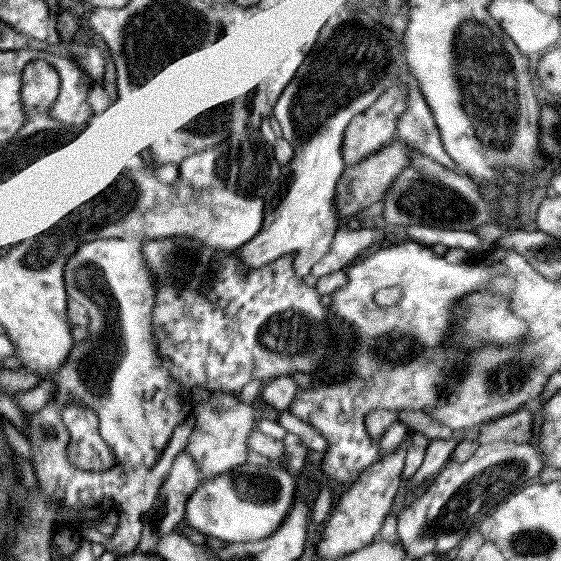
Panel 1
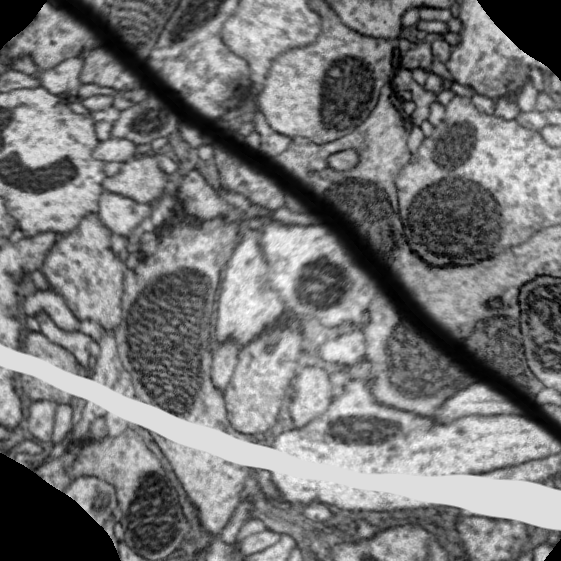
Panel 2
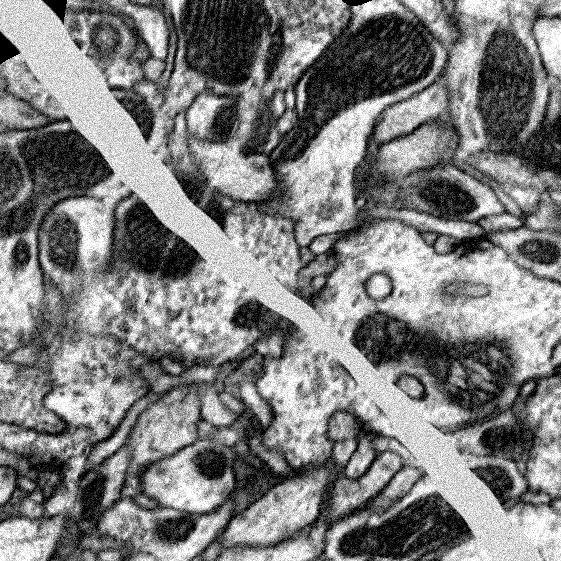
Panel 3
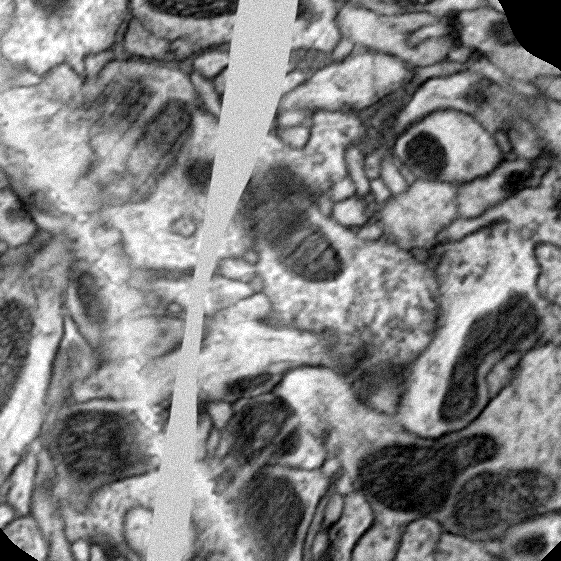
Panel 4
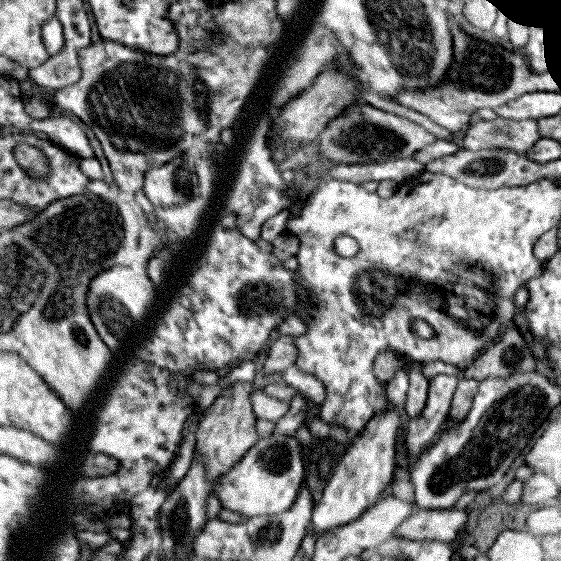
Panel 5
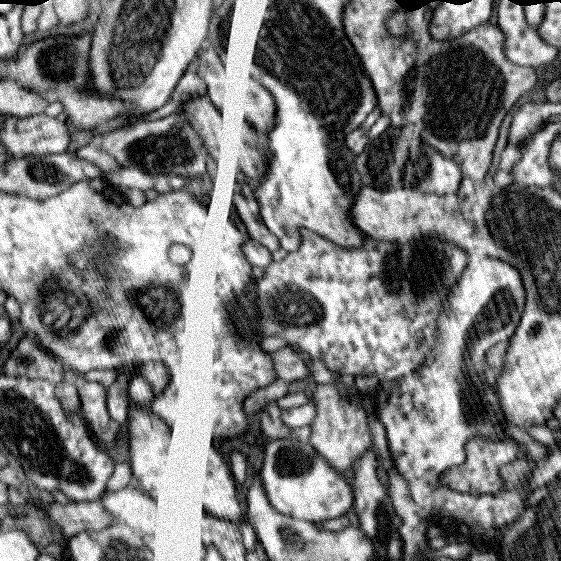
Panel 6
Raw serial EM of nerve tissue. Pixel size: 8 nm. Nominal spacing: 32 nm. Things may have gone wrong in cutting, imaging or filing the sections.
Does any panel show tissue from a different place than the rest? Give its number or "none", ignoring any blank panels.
2

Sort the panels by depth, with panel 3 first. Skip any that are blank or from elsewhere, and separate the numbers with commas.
3, 5, 6, 1, 4

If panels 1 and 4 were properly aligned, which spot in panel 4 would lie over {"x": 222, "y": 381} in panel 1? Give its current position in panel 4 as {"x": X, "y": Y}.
{"x": 394, "y": 255}

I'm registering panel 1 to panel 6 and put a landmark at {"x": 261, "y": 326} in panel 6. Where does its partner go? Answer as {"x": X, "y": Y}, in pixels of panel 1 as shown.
{"x": 308, "y": 357}

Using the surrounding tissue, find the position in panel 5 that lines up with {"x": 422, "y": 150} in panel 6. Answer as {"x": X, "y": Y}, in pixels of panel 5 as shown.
{"x": 182, "y": 160}

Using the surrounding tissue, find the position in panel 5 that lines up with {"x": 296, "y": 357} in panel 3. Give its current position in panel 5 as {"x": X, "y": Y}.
{"x": 318, "y": 322}

